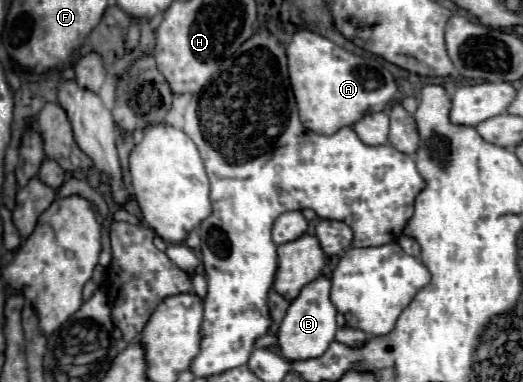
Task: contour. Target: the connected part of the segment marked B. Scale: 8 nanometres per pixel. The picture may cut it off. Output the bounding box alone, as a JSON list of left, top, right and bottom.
[278,276,336,360]

